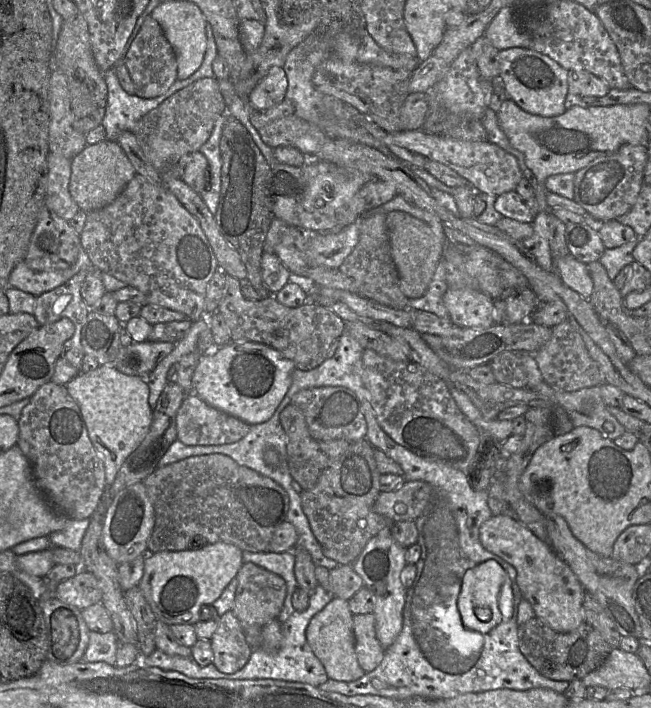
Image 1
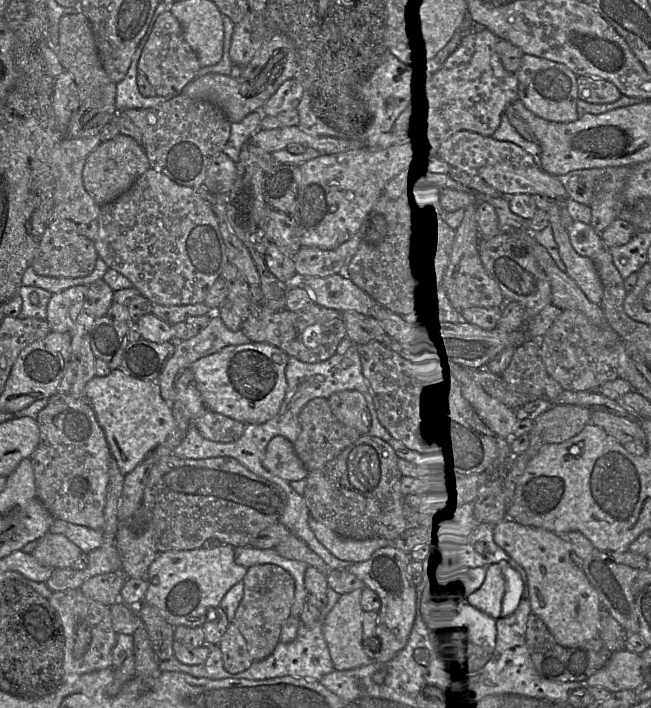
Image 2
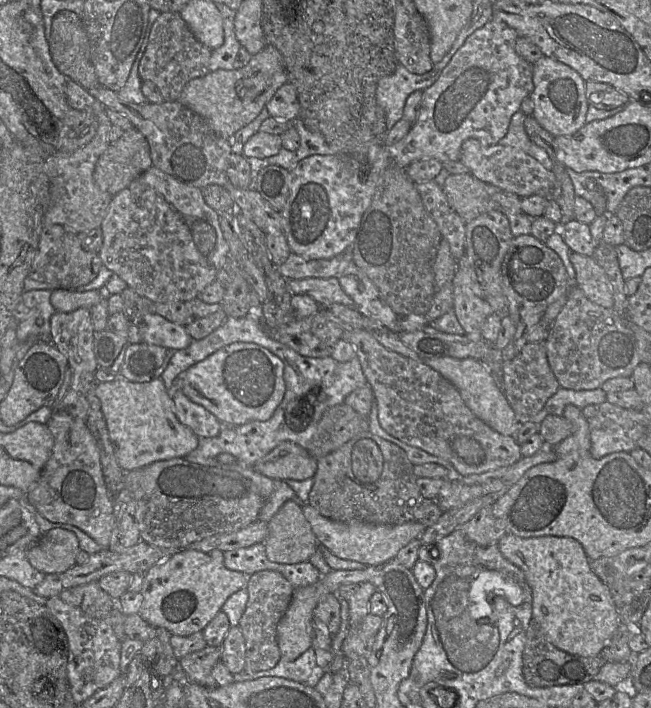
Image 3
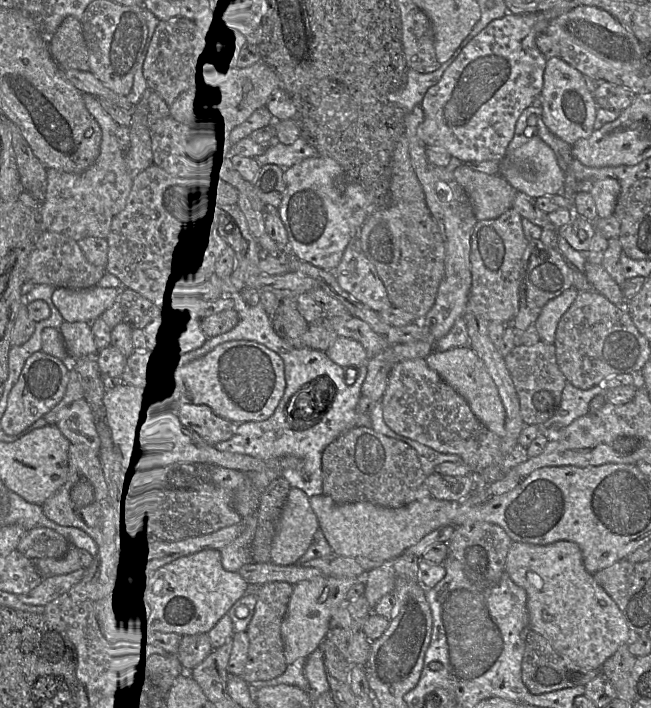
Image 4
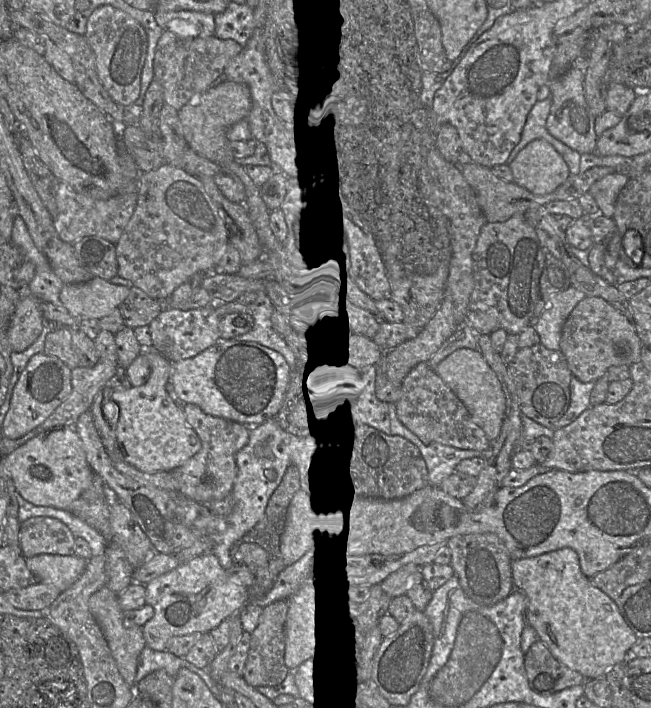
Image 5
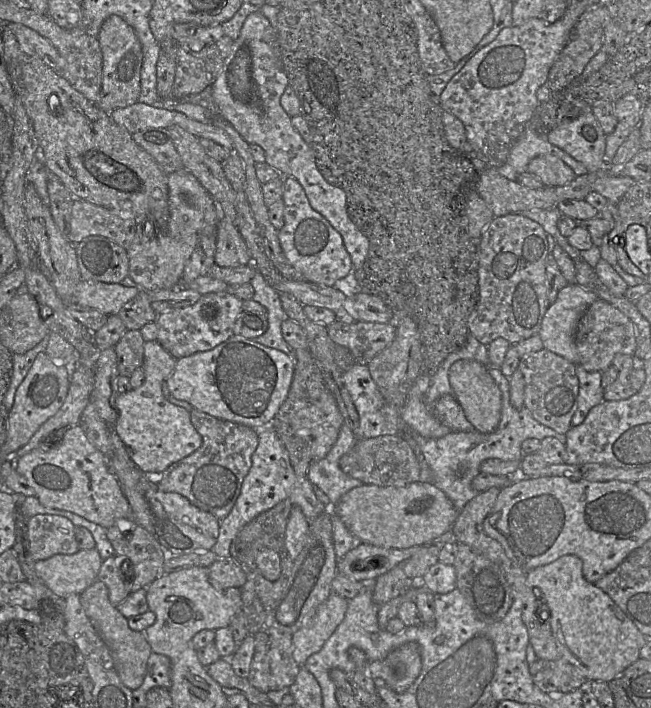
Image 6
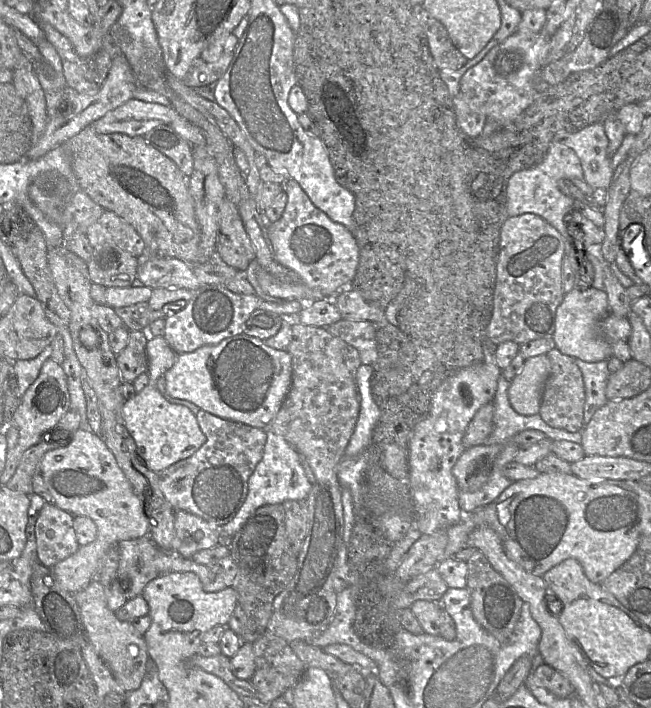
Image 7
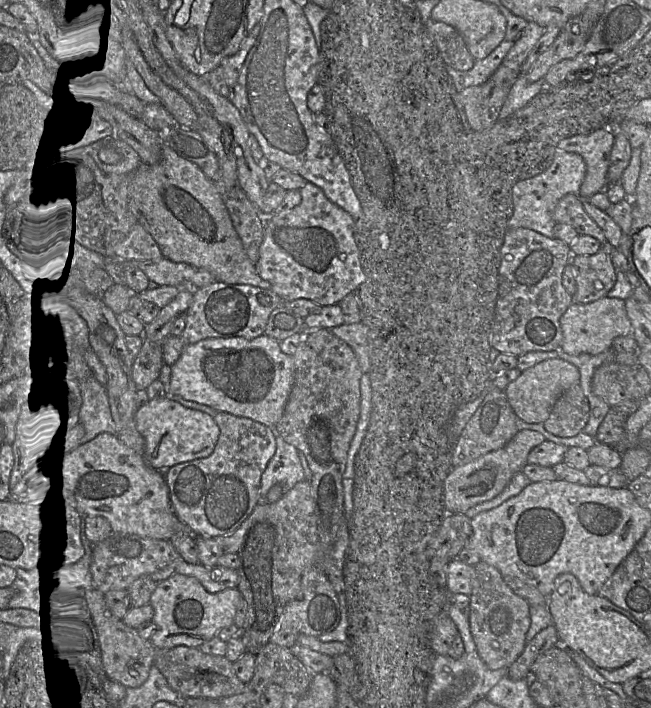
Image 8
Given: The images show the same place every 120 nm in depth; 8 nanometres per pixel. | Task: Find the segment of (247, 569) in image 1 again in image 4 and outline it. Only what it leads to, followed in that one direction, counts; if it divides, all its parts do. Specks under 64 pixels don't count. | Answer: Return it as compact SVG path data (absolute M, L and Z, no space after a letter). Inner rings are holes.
M268 582L259 584L256 605L246 630L249 638L247 661L241 678L248 684L256 681L272 680L284 673L287 664L281 636L281 624L288 609L293 585L287 582Z

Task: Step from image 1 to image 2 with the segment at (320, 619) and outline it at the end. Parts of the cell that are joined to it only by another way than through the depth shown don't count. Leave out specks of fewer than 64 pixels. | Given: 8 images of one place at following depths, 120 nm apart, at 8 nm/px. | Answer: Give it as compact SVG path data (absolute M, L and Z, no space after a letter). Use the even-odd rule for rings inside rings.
M362 589L340 596L339 600L322 620L322 632L328 645L335 670L349 670L372 662L363 648L363 614L361 607Z

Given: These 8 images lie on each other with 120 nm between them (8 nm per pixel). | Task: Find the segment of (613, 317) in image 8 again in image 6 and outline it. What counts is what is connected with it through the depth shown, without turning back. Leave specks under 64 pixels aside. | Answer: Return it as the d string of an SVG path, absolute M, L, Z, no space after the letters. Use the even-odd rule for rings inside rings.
M568 284L561 289L555 302L545 312L538 332L544 349L578 365L579 356L575 345L577 324L597 299L595 293L577 284Z

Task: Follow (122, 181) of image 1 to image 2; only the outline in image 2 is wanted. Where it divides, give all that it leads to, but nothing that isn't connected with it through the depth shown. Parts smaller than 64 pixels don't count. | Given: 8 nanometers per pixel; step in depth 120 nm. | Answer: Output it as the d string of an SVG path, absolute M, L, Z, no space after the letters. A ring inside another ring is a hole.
M124 134L100 143L87 157L82 180L96 203L104 206L125 193L136 179L151 168L146 151L135 139Z

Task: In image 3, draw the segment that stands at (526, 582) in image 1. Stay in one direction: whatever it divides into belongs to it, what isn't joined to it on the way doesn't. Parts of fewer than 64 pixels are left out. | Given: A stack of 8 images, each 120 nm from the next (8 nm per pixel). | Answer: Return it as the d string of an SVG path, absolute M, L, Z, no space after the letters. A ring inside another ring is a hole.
M507 533L498 547L523 572L531 587L532 618L540 624L547 639L573 655L599 655L616 632L620 617L609 588L591 570L582 545L572 537L522 538Z

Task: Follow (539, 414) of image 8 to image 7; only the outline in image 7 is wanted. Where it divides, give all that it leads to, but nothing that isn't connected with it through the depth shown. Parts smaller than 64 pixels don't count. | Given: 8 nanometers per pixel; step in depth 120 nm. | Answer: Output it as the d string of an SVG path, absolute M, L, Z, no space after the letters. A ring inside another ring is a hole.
M546 355L524 361L522 369L508 388L508 399L516 413L522 416L539 413L541 395L549 372L550 361Z

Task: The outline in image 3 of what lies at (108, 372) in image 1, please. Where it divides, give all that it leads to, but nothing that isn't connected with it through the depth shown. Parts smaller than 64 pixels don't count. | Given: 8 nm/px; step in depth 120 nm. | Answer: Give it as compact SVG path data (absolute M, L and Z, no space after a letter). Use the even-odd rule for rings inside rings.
M119 374L112 381L96 382L94 390L101 402L116 459L124 472L156 461L184 458L197 448L198 436L177 419L171 393L160 377L150 382L133 382Z

